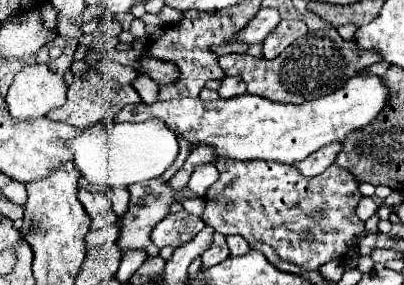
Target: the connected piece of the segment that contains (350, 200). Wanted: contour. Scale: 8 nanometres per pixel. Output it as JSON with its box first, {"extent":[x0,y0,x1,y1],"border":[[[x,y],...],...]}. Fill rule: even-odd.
{"extent":[201,157,365,269],"border":[[[219,157],[215,165],[219,169],[219,181],[213,183],[205,193],[207,207],[201,219],[223,235],[241,235],[249,243],[267,243],[277,251],[279,257],[305,269],[319,269],[333,257],[345,257],[353,235],[365,229],[365,223],[355,215],[355,207],[361,199],[357,181],[353,181],[353,177],[349,177],[349,173],[337,165],[331,165],[329,173],[321,173],[317,177],[305,177],[293,165],[267,161],[229,161],[227,157]],[[303,233],[309,233],[309,239],[305,239]]]}

